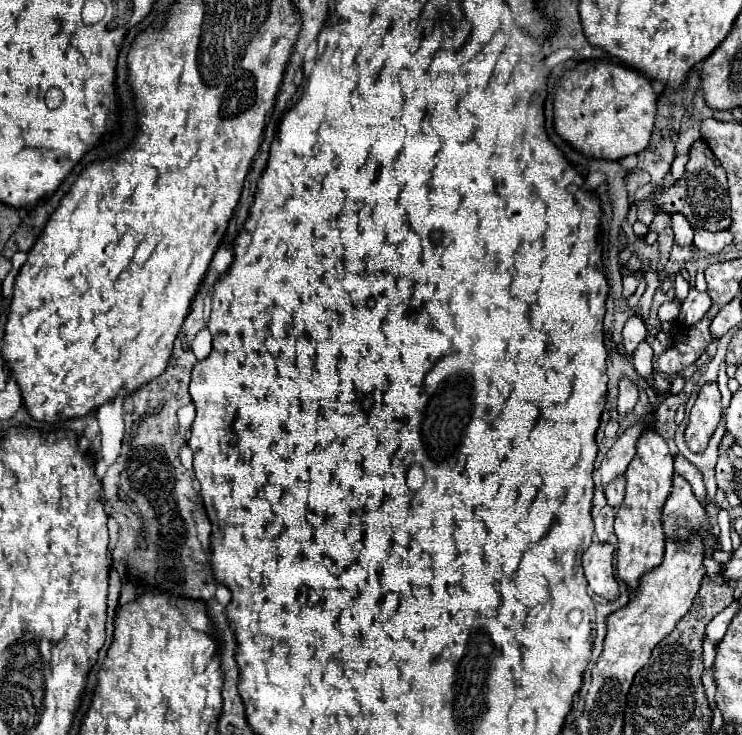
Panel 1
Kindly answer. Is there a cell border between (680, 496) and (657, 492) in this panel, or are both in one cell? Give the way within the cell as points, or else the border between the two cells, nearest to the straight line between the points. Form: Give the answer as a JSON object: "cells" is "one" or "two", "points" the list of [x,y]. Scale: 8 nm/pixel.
{"cells":"two","points":[[667,539],[662,528],[661,517],[664,504],[666,503],[668,496],[670,496],[670,492],[672,491],[673,479],[675,475]]}

